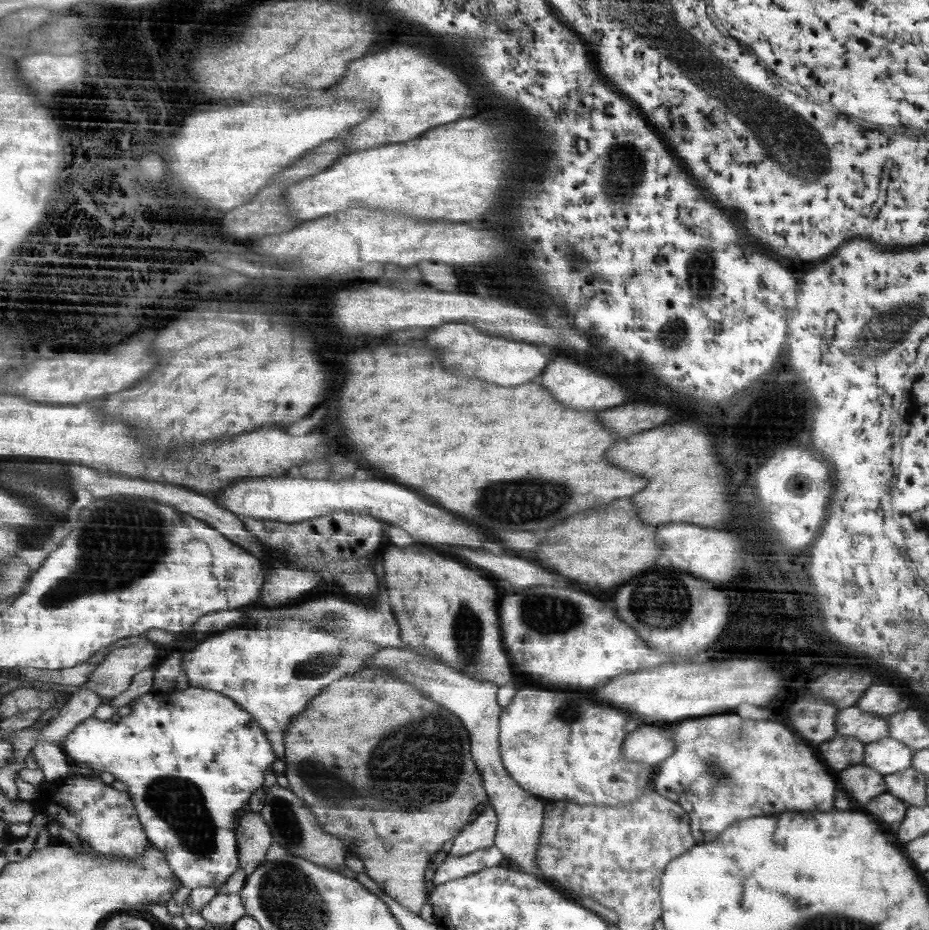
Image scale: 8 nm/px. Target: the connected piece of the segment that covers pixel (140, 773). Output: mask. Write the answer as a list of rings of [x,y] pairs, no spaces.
[[[191,687],[168,694],[151,689],[129,704],[132,711],[119,722],[91,717],[80,724],[65,740],[66,756],[71,764],[111,773],[128,787],[150,842],[166,854],[184,886],[191,890],[223,886],[240,868],[238,829],[242,810],[257,790],[264,789],[267,770],[278,759],[271,739],[251,713],[214,690]]]

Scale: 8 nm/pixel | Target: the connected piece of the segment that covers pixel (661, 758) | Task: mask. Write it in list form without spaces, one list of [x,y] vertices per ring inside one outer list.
[[[641,726],[635,732],[627,734],[625,746],[623,746],[623,753],[625,753],[623,759],[627,759],[627,762],[635,762],[651,768],[666,761],[675,752],[675,743],[670,739],[669,734],[667,737],[662,736],[661,729],[665,730],[665,726],[663,728]]]

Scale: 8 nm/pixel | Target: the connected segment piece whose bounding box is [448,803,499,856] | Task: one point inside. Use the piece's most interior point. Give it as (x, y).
(482, 833)

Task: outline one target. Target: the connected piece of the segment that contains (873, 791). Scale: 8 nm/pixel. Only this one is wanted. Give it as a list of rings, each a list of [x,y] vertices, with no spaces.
[[[863,764],[850,765],[834,777],[838,778],[840,790],[854,803],[853,808],[862,808],[875,796],[885,793],[883,776]]]

